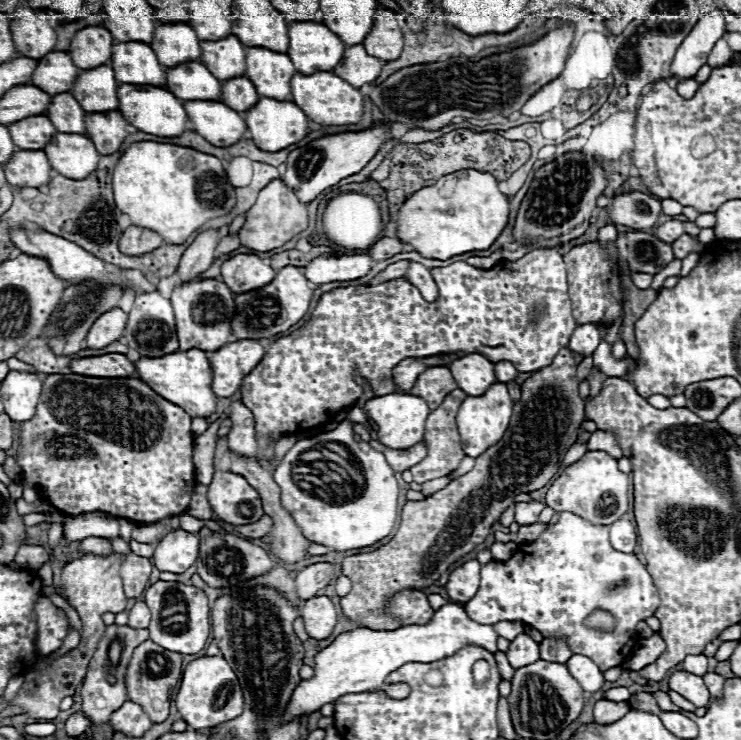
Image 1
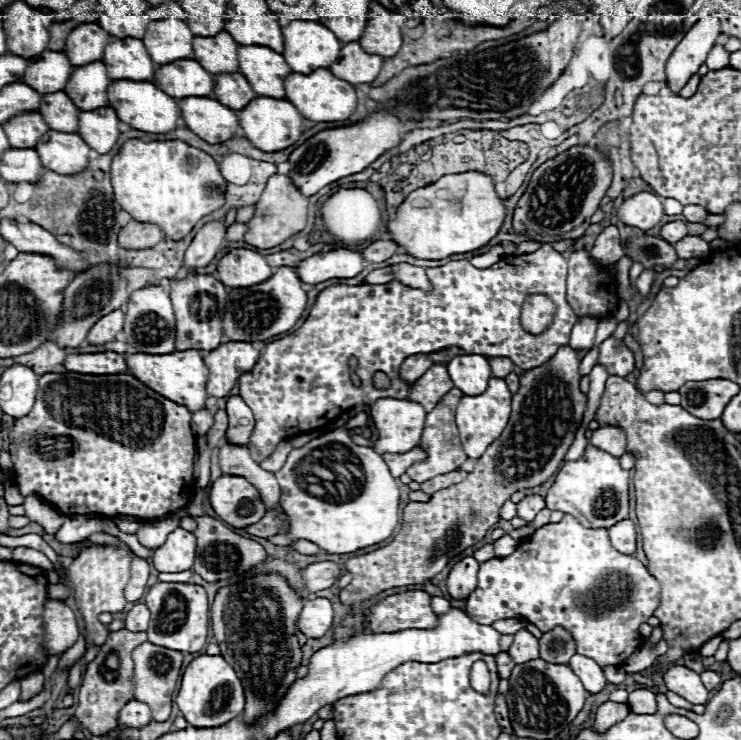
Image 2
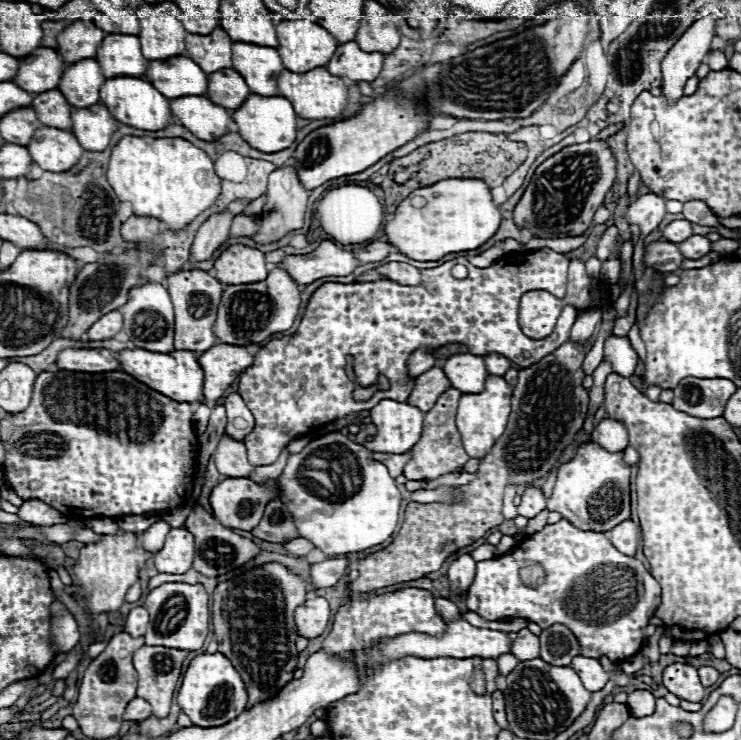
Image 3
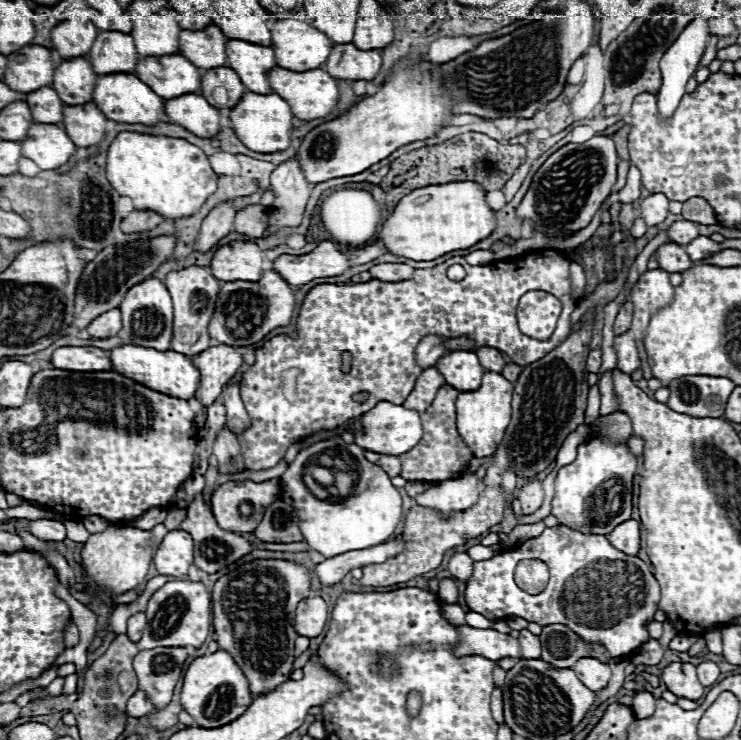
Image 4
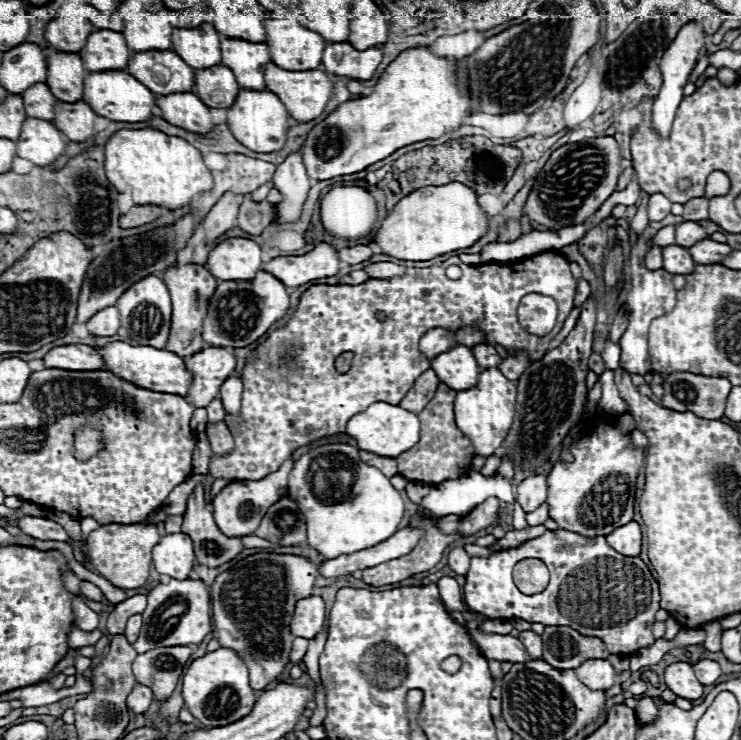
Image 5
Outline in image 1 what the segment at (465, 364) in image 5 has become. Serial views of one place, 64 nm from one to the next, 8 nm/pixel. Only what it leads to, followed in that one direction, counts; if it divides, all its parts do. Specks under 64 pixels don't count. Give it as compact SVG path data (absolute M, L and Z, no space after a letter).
M468 354L460 360L454 360L450 364L450 372L458 388L468 396L482 396L496 382L494 364L480 354Z

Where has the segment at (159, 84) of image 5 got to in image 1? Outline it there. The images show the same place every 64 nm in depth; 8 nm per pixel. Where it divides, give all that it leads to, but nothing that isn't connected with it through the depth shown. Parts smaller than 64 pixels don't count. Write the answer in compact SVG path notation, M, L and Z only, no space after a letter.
M192 62L192 64L178 64L176 68L166 68L166 82L164 88L172 92L180 100L220 100L220 88L222 82L214 78L204 64Z

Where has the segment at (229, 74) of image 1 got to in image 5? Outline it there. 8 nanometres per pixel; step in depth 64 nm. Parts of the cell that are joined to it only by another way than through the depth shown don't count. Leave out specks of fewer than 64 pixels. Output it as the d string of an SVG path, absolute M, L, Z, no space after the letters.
M212 24L200 28L174 28L172 50L192 68L210 68L220 64L220 34Z

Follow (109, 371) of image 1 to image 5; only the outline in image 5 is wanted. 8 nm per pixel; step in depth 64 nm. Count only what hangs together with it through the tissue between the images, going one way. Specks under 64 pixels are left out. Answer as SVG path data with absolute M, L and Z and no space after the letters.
M66 344L66 346L56 346L52 348L44 358L46 368L56 368L56 370L102 370L104 360L102 354L96 348L84 346L84 344Z

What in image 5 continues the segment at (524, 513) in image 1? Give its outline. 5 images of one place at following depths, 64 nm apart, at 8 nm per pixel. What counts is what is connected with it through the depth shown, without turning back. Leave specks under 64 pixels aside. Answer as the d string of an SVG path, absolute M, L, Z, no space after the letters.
M536 474L522 480L516 490L516 502L524 508L524 512L532 512L546 502L546 476Z

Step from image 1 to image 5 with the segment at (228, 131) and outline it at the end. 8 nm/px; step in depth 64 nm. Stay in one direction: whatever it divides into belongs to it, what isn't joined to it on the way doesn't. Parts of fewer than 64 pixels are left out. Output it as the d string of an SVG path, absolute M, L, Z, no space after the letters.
M192 92L176 94L156 94L156 106L162 112L162 118L174 126L182 126L196 134L206 134L214 122L210 118L208 106Z

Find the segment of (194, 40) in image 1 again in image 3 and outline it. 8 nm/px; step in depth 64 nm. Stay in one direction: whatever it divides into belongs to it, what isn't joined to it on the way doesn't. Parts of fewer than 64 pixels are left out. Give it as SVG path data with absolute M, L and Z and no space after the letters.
M142 6L136 12L140 22L140 50L146 60L166 60L186 54L186 30L180 20L168 14L152 14L150 6Z

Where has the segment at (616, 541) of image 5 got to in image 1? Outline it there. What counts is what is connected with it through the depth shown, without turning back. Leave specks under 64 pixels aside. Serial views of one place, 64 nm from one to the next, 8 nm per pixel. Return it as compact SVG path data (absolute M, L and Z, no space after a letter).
M618 520L610 526L610 542L620 552L634 552L636 546L636 528L630 520Z

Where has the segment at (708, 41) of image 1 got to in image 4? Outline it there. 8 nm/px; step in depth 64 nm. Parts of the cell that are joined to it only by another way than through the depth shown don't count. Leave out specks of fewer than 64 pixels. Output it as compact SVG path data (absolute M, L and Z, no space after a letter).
M694 18L688 22L688 26L684 28L684 32L676 38L676 42L664 52L662 60L660 60L660 70L662 70L662 86L658 90L658 114L662 118L668 118L672 116L672 112L678 108L682 96L686 94L684 88L686 88L686 82L688 78L696 72L698 68L698 62L704 54L704 48L706 48L706 40L710 38L710 32L708 32L708 24L704 18Z

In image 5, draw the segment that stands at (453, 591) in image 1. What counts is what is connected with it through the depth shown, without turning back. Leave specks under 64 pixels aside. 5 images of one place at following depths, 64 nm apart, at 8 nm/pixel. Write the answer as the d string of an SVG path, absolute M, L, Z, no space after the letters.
M456 546L450 550L448 554L448 566L456 572L456 574L462 574L466 576L468 568L470 568L470 556L466 554L466 550L462 546Z

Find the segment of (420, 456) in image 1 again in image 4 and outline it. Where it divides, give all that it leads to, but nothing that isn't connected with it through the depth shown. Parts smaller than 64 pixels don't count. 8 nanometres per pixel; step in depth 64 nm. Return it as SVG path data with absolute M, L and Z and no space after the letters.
M364 450L364 458L372 460L374 464L380 464L384 468L384 472L388 472L390 478L400 474L400 458L398 456L386 456L386 454L376 454L376 452Z

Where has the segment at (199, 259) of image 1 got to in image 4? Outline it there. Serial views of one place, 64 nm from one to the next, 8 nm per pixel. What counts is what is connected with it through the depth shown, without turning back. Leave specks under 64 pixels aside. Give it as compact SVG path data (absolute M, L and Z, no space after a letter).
M230 200L222 202L214 210L210 210L200 228L198 250L200 252L210 250L214 244L218 244L218 240L222 240L228 232L232 232L234 216L236 216L236 208L232 206Z

